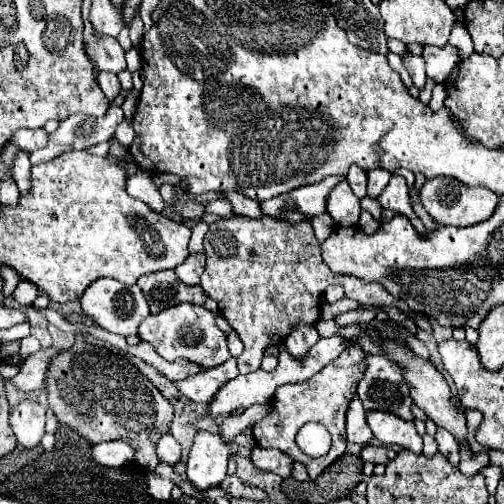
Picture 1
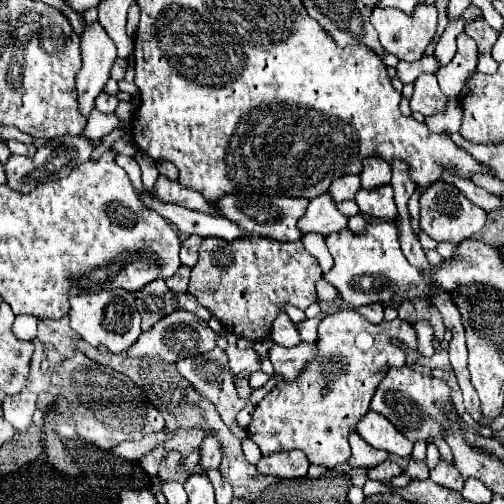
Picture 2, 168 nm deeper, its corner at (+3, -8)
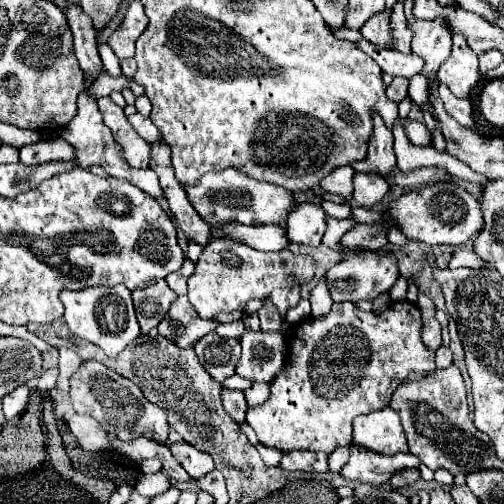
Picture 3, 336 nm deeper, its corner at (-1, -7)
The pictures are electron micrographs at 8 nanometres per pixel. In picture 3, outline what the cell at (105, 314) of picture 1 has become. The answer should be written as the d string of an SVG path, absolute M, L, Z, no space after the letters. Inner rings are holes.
M96 285L80 291L64 289L60 293L60 301L64 305L64 321L70 327L70 331L80 339L86 339L98 345L110 357L118 355L140 335L140 325L134 315L132 297L128 287L124 285L116 285L116 287Z

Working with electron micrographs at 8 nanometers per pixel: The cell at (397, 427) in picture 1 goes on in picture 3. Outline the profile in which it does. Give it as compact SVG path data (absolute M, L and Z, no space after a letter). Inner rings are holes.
M390 407L356 417L352 421L352 427L352 443L356 447L366 447L382 455L408 451L400 415Z

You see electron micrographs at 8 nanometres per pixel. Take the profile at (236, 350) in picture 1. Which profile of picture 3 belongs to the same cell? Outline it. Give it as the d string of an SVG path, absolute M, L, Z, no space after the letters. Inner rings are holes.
M232 321L232 323L222 323L216 327L216 333L220 337L240 337L244 333L244 323L242 321Z

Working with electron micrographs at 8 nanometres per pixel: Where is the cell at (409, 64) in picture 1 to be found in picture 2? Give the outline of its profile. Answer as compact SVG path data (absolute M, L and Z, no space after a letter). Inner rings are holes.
M418 76L414 82L414 94L410 100L410 108L424 116L432 116L434 112L444 110L446 96L440 92L436 76Z

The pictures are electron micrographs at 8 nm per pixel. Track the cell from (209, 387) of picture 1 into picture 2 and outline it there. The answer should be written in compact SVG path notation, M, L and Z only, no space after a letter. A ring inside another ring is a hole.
M228 334L226 336L228 340L228 348L226 348L226 354L228 354L228 360L230 360L230 374L236 376L244 370L248 372L256 372L260 370L260 362L258 362L258 354L254 348L248 348L248 350L240 350L236 346L238 338L234 334Z

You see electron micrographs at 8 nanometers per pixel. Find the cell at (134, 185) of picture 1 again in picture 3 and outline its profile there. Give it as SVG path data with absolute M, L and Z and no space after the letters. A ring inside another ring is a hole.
M260 225L260 227L224 227L224 231L216 233L212 231L214 237L230 237L230 239L236 239L236 241L242 241L246 245L250 245L252 249L258 249L258 251L284 251L288 249L290 245L290 239L284 231L282 225Z

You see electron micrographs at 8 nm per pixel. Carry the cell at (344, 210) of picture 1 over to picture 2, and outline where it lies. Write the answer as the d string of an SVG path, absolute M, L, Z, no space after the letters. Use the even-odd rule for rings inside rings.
M330 194L316 196L316 200L310 200L310 206L306 214L300 218L300 230L302 234L318 232L322 236L328 236L332 232L340 232L348 226L348 216L344 216Z

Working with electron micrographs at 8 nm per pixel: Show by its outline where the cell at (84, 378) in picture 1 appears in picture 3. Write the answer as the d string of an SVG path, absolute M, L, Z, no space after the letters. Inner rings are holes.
M86 361L70 377L70 399L76 413L94 417L104 429L108 429L124 443L130 443L138 437L148 437L156 443L168 441L168 423L164 411L158 405L150 403L132 381L114 373L104 363Z

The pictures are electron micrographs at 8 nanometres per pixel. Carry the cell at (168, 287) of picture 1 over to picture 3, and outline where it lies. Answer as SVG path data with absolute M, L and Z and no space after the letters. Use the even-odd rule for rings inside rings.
M164 279L148 285L146 289L132 291L136 319L140 323L142 335L148 335L150 329L158 327L164 315L170 309L170 303L176 299L176 293L166 285Z

